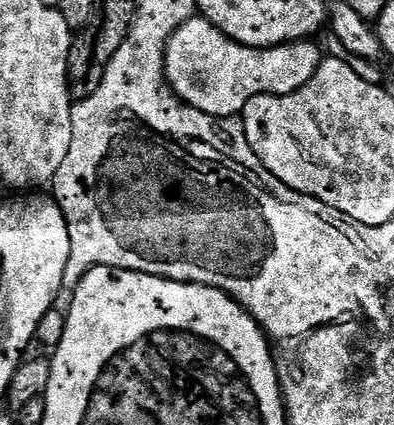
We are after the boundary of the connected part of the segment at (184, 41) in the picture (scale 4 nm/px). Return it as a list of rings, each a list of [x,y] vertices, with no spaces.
[[[192,17],[185,21],[173,33],[173,37],[167,42],[165,53],[165,65],[163,70],[167,72],[167,81],[180,103],[201,109],[201,113],[209,113],[218,119],[235,117],[243,110],[243,106],[258,95],[284,95],[293,93],[313,77],[321,62],[319,47],[315,41],[300,41],[298,43],[282,43],[280,47],[243,47],[240,43],[233,42],[225,33],[221,33],[208,19]]]

